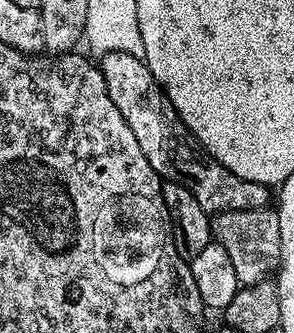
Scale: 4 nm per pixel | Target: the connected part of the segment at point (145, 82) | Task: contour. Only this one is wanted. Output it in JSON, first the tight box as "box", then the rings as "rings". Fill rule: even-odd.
{"box":[99,51,271,214],"rings":[[[111,51],[100,59],[99,67],[107,82],[108,96],[123,115],[127,126],[142,147],[147,162],[162,178],[174,181],[191,190],[205,212],[216,214],[231,209],[257,209],[266,207],[271,200],[268,185],[247,182],[232,174],[217,159],[210,158],[186,124],[179,118],[178,111],[171,105],[166,92],[155,82],[154,76],[142,57],[123,51]]]}

